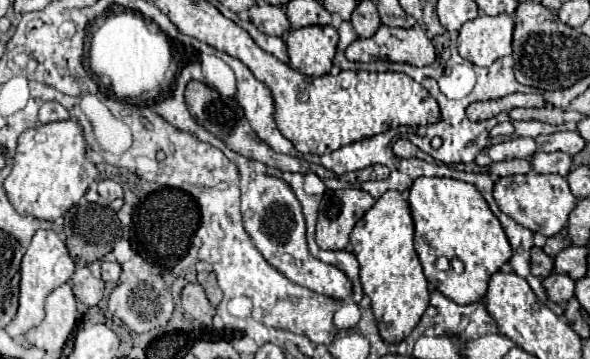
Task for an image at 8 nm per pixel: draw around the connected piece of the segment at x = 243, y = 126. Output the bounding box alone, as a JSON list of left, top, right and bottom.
[186,81,334,177]

